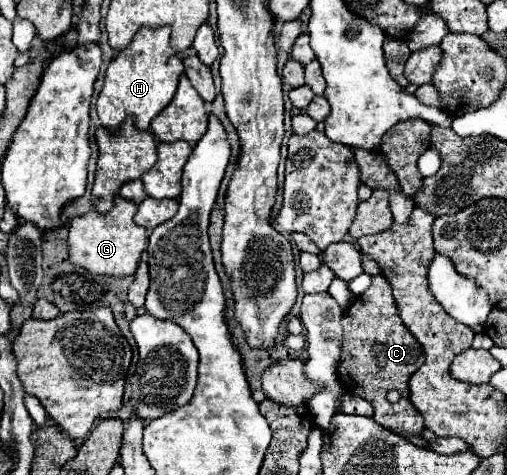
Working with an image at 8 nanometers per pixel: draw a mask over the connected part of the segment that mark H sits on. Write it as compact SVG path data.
M141 27L131 45L117 53L107 67L105 83L97 99L97 113L101 125L115 133L127 117L135 119L139 131L149 131L151 119L163 111L175 95L179 75L183 73L181 57L169 47L169 27Z

